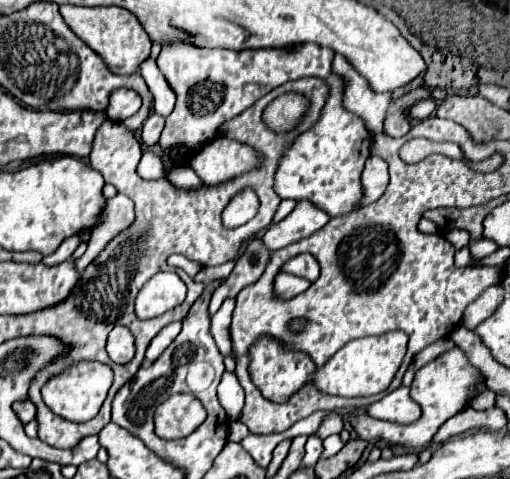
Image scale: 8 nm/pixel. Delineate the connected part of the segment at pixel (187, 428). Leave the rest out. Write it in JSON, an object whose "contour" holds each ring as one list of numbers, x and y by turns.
{"contour":[[183,393,170,396,156,408,156,436,165,440,184,438,194,432,206,416,196,396]]}

